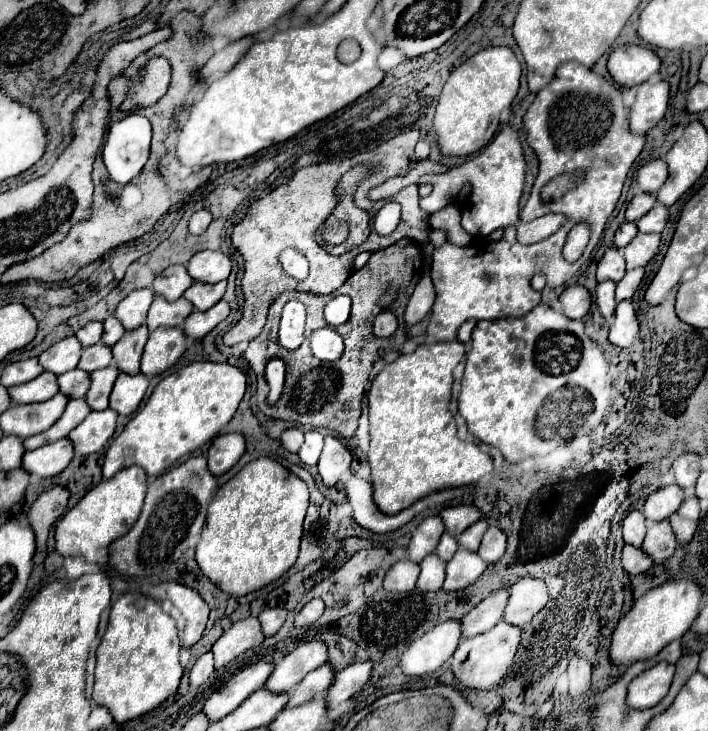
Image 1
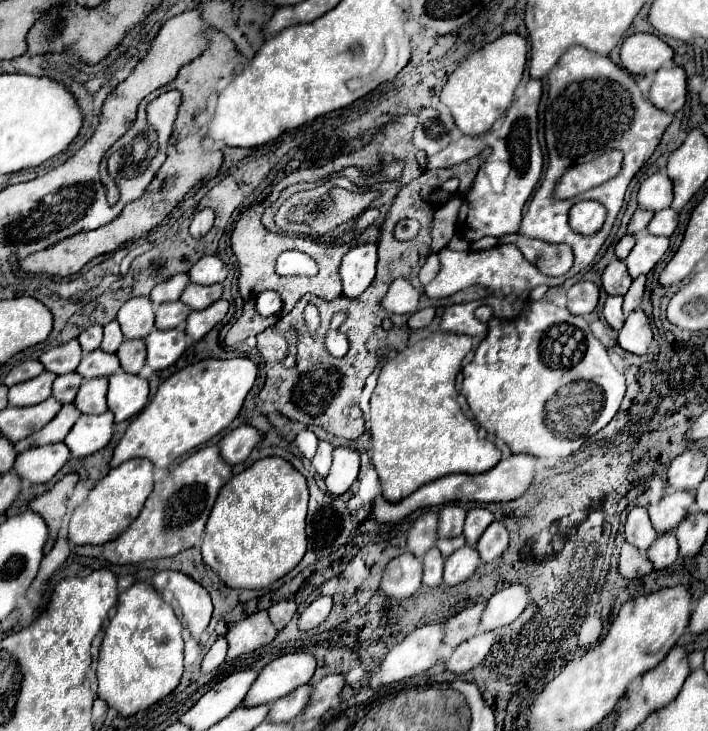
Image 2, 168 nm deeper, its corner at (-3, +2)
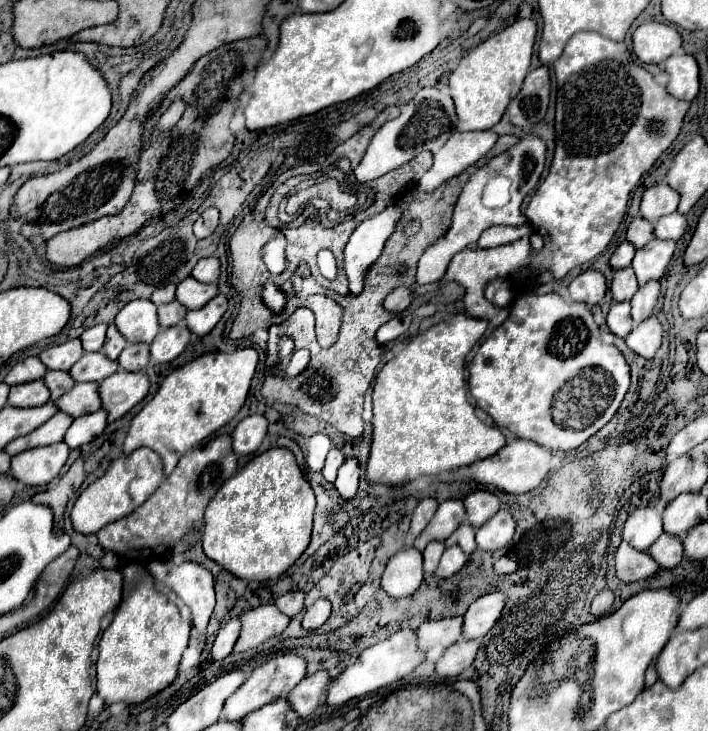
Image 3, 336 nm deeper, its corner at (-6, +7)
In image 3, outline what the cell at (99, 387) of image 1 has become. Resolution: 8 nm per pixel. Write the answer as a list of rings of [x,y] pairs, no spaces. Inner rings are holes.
[[[76,383],[54,405],[58,407],[58,411],[68,413],[74,419],[86,413],[94,413],[102,407],[100,397],[98,397],[98,385],[96,383]]]

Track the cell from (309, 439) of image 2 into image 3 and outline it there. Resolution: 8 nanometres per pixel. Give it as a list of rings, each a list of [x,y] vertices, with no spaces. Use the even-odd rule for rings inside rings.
[[[316,433],[308,439],[308,467],[312,471],[320,471],[324,467],[324,461],[326,461],[326,455],[328,451],[332,449],[332,441],[328,435],[322,435],[322,433]]]

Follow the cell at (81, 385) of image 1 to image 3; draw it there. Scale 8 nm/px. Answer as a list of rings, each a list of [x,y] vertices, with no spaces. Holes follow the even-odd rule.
[[[46,371],[44,383],[50,389],[50,399],[52,401],[56,401],[60,395],[64,395],[74,385],[72,377],[66,371]]]

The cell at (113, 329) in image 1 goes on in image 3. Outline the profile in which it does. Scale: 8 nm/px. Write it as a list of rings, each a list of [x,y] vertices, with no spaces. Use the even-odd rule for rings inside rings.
[[[110,325],[110,327],[108,327],[108,333],[106,333],[106,343],[104,343],[102,353],[104,353],[108,359],[116,361],[124,347],[126,347],[126,339],[122,337],[122,333],[120,333],[118,329],[114,329],[114,325]]]

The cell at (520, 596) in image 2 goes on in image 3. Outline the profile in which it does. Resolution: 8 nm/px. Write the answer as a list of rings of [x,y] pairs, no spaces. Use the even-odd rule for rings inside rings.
[[[500,591],[478,597],[464,613],[460,637],[468,641],[484,637],[492,629],[492,625],[498,621],[502,607],[504,607],[504,593]]]

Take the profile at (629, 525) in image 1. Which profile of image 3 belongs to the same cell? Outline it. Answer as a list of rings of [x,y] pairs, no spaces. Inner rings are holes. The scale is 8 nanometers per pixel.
[[[654,507],[636,509],[624,523],[622,539],[634,549],[648,551],[650,545],[662,535],[662,517]]]

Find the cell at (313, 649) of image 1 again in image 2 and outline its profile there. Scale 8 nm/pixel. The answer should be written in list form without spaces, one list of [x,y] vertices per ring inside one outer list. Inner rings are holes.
[[[293,652],[275,658],[259,672],[253,690],[249,690],[249,698],[245,698],[245,704],[259,706],[287,696],[297,686],[307,684],[315,668],[317,658],[309,652]]]

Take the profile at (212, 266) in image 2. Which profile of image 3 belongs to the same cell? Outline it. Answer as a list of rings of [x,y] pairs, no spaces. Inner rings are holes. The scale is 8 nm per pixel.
[[[218,257],[200,259],[198,265],[192,271],[192,277],[196,281],[200,281],[200,283],[216,283],[218,275],[220,275],[220,261],[218,261]]]

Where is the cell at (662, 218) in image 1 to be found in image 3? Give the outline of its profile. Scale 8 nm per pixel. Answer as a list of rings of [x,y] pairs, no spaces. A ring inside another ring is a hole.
[[[672,213],[668,217],[662,217],[656,225],[654,225],[654,235],[658,239],[672,239],[672,241],[678,241],[684,231],[686,231],[688,223],[686,223],[686,217],[680,215],[680,213]]]

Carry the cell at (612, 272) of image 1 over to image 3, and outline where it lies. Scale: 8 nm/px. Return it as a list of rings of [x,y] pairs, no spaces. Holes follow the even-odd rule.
[[[620,269],[614,271],[614,279],[612,279],[612,297],[614,301],[628,301],[634,297],[634,293],[638,291],[638,281],[632,269]]]

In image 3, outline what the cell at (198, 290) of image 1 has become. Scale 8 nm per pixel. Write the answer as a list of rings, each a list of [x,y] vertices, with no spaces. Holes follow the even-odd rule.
[[[186,277],[180,281],[176,289],[176,301],[180,301],[186,309],[202,309],[210,299],[218,295],[216,283],[200,283],[194,277]]]

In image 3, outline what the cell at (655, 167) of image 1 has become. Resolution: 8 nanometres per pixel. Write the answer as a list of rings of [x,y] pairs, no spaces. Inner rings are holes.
[[[658,183],[652,185],[644,191],[642,195],[642,203],[640,203],[640,215],[650,221],[656,223],[656,219],[670,215],[676,211],[678,207],[678,193],[668,185],[668,183]]]

